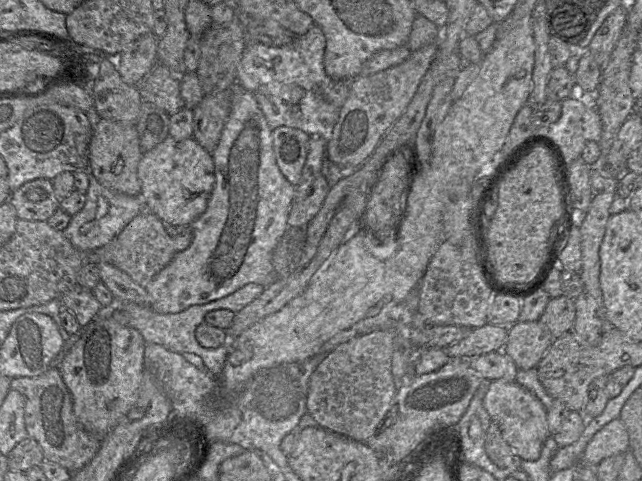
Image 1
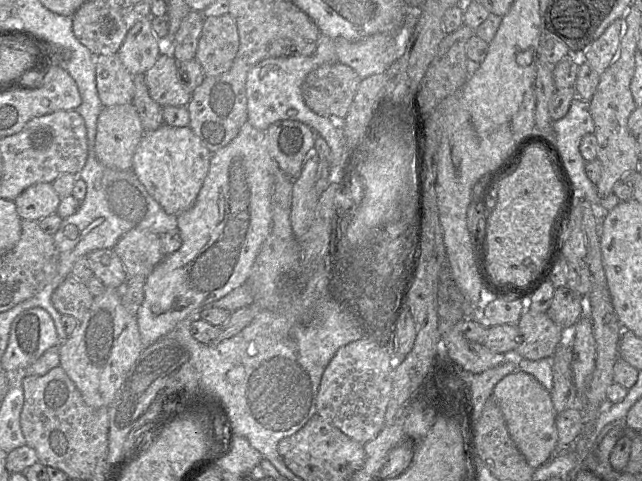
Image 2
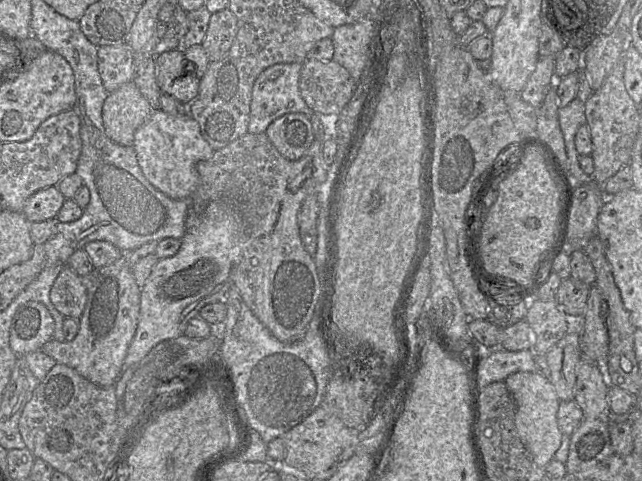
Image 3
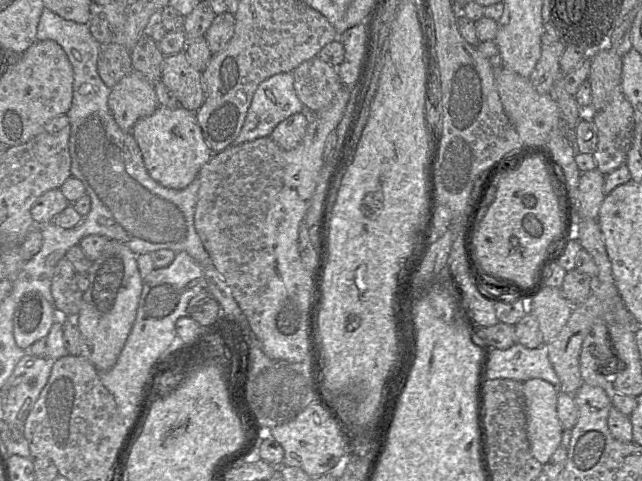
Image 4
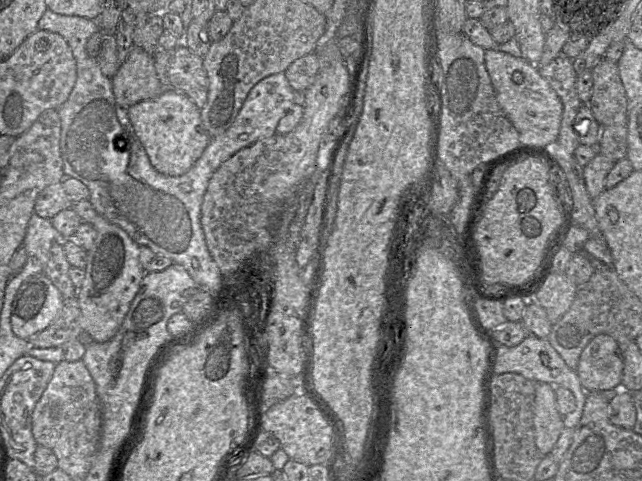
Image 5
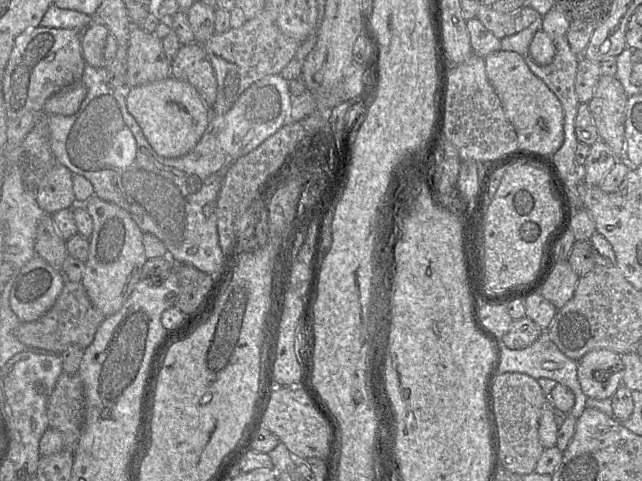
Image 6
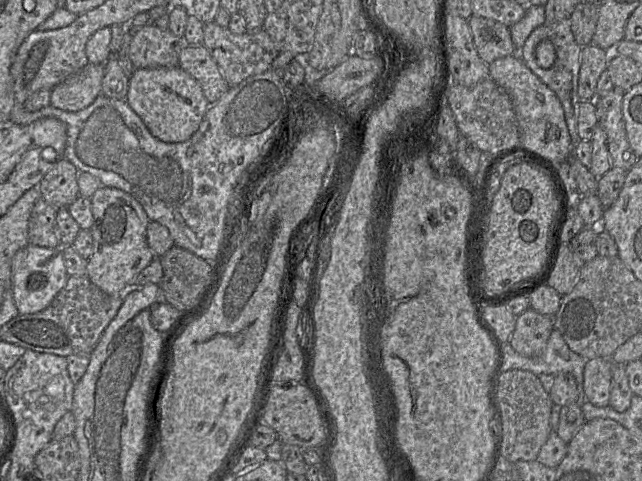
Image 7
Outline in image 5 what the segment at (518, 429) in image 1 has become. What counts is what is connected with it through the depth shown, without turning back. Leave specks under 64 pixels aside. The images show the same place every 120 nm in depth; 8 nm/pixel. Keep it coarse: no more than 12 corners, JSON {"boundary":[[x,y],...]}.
{"boundary":[[537,382],[537,449],[548,455],[564,428],[555,386]]}

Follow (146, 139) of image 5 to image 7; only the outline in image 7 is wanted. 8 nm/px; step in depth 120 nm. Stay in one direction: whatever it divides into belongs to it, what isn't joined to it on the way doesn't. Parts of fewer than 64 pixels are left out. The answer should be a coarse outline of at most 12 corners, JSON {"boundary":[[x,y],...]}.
{"boundary":[[179,66],[134,69],[126,102],[165,143],[211,105]]}

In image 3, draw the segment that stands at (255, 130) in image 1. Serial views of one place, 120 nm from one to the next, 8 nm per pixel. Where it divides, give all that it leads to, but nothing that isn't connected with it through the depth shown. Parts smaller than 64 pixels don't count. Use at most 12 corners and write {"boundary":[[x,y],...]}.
{"boundary":[[189,207],[178,252],[141,288],[123,371],[226,303],[243,221]]}

